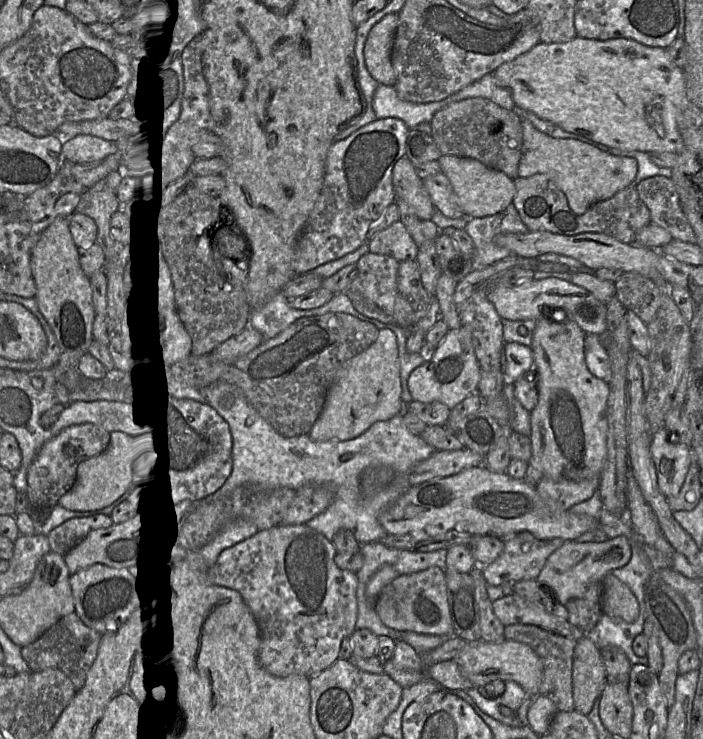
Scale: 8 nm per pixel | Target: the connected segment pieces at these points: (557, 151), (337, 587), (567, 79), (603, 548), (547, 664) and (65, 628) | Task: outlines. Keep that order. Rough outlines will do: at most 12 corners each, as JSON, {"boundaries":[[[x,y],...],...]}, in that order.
{"boundaries":[[[521,118],[518,176],[546,175],[575,214],[636,184],[634,158]],[[279,524],[225,549],[269,674],[315,676],[356,630],[332,541]],[[627,38],[539,42],[492,73],[520,113],[679,154],[685,73]],[[632,537],[566,541],[537,581],[559,603],[629,562]],[[538,626],[504,627],[507,640],[528,645],[543,676],[538,695],[558,711],[574,710],[576,642]],[[73,612],[22,647],[32,672],[61,670],[78,691],[101,633]]]}

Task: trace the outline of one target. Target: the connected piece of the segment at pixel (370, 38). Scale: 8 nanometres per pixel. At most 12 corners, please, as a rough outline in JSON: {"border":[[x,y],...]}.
{"border":[[398,13],[384,16],[364,44],[368,72],[394,86],[391,63]]}

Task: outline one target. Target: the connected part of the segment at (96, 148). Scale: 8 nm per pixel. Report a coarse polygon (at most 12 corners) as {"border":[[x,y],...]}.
{"border":[[81,134],[62,144],[66,162],[88,164],[115,151],[113,142]]}

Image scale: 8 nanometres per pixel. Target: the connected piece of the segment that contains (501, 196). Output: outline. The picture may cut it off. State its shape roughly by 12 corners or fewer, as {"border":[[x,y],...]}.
{"border":[[442,155],[463,217],[505,210],[513,179],[476,159]]}

